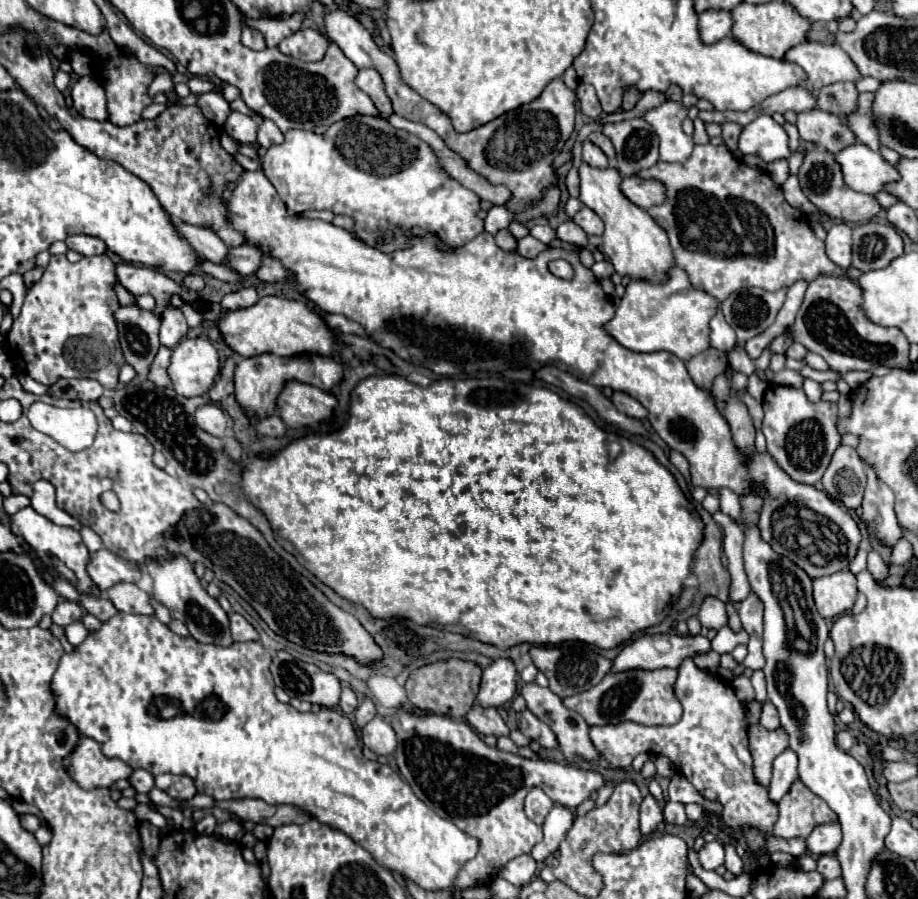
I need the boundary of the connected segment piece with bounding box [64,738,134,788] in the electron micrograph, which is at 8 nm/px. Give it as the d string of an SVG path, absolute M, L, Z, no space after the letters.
M82 738L64 764L82 788L112 788L116 780L130 778L134 772L124 760L106 758L100 744L92 738Z

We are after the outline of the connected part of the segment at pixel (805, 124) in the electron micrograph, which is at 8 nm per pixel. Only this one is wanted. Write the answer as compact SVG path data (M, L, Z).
M818 108L802 112L798 116L796 126L806 142L812 142L818 148L824 148L832 154L838 154L840 150L856 142L854 132L842 122L842 118L836 118L834 114L828 114Z

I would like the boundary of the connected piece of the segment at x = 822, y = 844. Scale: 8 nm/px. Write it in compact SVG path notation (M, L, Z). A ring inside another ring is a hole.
M838 822L832 824L822 824L812 830L812 834L806 838L806 850L812 856L822 856L822 854L834 854L836 846L842 842L842 830Z

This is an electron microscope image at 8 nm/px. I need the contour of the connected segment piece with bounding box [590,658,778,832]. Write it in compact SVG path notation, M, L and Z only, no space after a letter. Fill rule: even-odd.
M686 658L678 668L676 694L684 706L684 716L678 724L644 726L622 722L618 726L592 726L590 740L616 768L628 768L642 752L670 758L674 768L688 778L706 800L722 804L722 818L726 826L732 830L760 828L764 832L772 832L778 818L778 806L768 798L768 790L754 780L744 704L740 704L734 690L724 684L720 676L696 668L692 658Z

